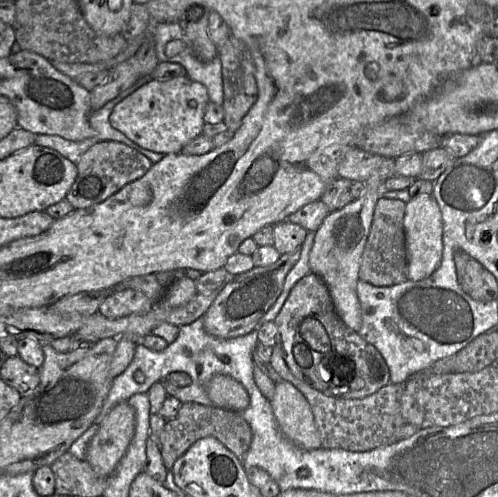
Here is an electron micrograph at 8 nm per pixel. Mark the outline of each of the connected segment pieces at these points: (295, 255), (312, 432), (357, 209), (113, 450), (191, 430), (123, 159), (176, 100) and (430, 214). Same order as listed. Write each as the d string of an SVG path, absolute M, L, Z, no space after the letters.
M300 251L283 254L279 259L267 266L254 266L252 269L237 275L231 275L224 283L220 293L215 298L205 315L203 316L204 329L213 337L231 339L244 336L256 330L265 313L272 307L280 295L285 278L300 258Z
M284 379L275 383L270 404L279 429L286 438L305 450L322 447L311 405L296 386Z
M379 171L373 173L366 181L365 193L359 199L331 212L316 230L309 253L311 273L319 276L327 285L339 318L357 332L362 325L361 306L357 295L361 257L370 232L375 206L382 197L383 186L388 178Z
M127 402L113 407L102 420L88 446L86 461L99 474L110 476L135 433L135 410Z
M195 402L182 403L177 415L173 419L167 420L160 436L160 452L167 470L172 468L174 462L192 444L204 437L217 438L226 448L242 459L251 446L253 432L251 426L239 411Z
M116 141L98 142L76 164L77 177L65 199L74 210L90 208L105 201L125 185L143 177L152 165L148 157L126 144Z
M187 76L169 80L152 79L120 101L109 121L139 146L161 154L178 154L197 136L203 134L204 113L209 104L207 88Z
M431 195L413 197L406 203L404 216L405 241L408 261L408 280L428 278L440 266L443 254L443 220L440 208Z

